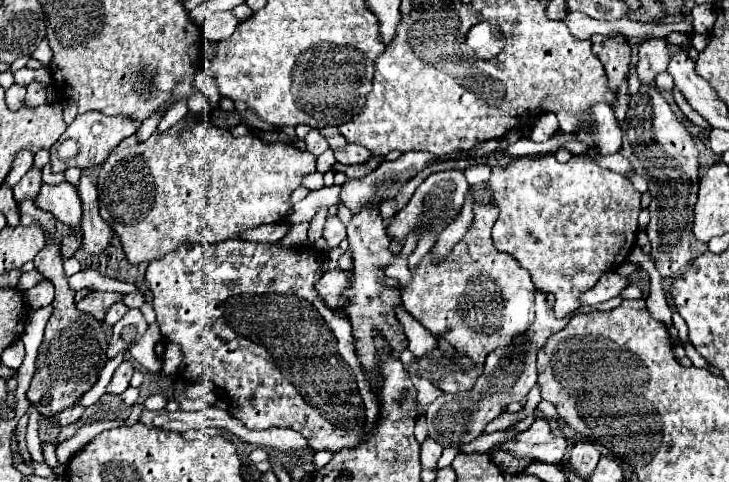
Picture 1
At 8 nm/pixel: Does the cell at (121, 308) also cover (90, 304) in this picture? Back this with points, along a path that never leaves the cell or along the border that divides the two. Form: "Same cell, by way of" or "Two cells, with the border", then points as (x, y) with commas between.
Two cells, with the border (105, 324), (105, 317), (108, 313), (108, 310), (110, 309), (110, 306), (113, 306), (114, 304), (117, 304), (118, 302), (122, 301)

